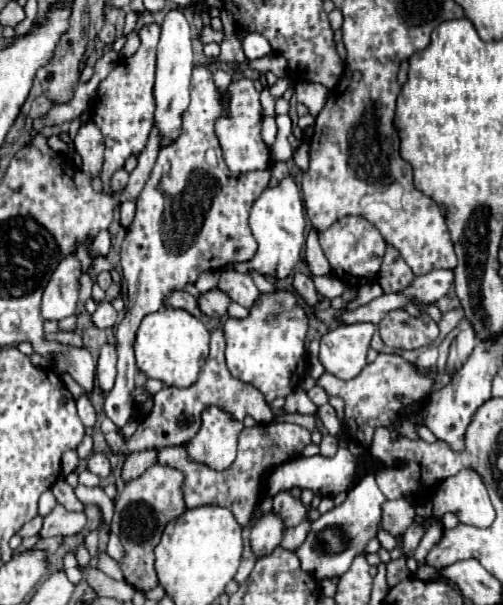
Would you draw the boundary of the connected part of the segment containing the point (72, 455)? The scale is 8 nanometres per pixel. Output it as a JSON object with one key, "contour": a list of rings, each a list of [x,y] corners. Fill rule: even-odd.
{"contour":[[[67,451],[67,453],[63,455],[63,459],[61,459],[61,471],[63,471],[63,475],[69,475],[71,471],[75,471],[77,461],[79,461],[77,453],[75,453],[75,451]]]}

